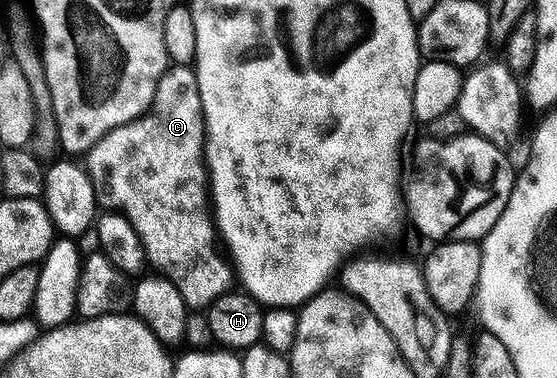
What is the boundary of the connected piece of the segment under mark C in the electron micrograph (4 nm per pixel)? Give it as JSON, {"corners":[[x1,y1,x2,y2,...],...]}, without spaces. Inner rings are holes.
{"corners":[[171,64,163,73,161,82,157,82,157,94,151,107,133,122,111,130,91,148,85,154,85,167,93,182,96,205,103,210,118,212,133,230,137,230,137,238,141,238,145,246,148,265,177,286,188,309,205,310,217,298,232,291,233,265,221,251,211,206,201,90,197,86,194,67]]}

